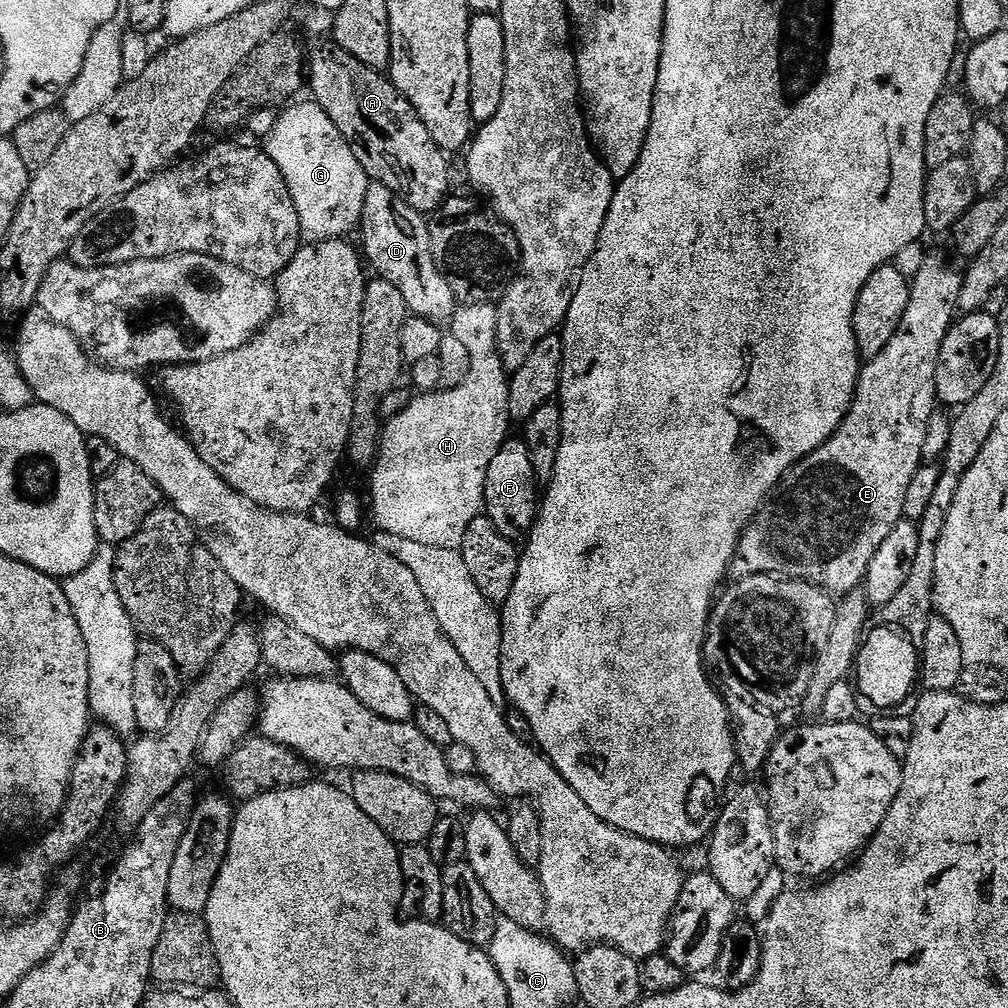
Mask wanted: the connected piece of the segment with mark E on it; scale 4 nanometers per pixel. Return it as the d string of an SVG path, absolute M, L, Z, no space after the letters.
M928 258L916 276L911 277L906 314L902 314L902 323L894 338L861 367L852 404L836 431L818 446L818 450L793 464L776 485L774 495L760 505L752 523L744 527L730 565L733 577L779 576L805 580L840 598L857 591L865 583L875 552L904 519L906 490L910 490L910 482L914 482L922 467L920 459L928 444L928 423L932 420L938 395L936 371L940 365L940 351L958 316L962 279L960 272L947 266L944 260Z

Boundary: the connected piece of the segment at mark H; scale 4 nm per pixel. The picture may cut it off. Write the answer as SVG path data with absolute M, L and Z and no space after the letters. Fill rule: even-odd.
M472 302L469 308L461 307L450 321L451 335L464 342L470 353L470 374L457 388L437 391L426 395L426 406L434 414L423 422L423 427L410 428L410 454L396 456L406 452L394 452L390 446L380 448L379 457L374 465L372 476L372 502L380 528L385 532L402 534L414 542L426 542L430 546L459 549L466 534L466 526L474 522L484 512L484 491L486 474L494 454L509 439L508 424L508 381L509 373L504 367L501 353L498 351L499 314L497 305L492 302ZM408 486L412 486L412 496L408 496Z

